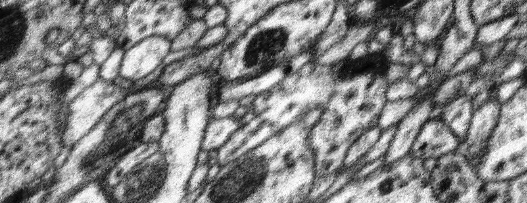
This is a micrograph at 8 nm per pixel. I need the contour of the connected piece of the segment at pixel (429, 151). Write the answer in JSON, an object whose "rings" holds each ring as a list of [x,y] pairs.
{"rings":[[[430,120],[422,125],[422,129],[409,150],[412,156],[418,158],[438,158],[450,152],[463,149],[460,139],[442,122],[442,120]]]}

